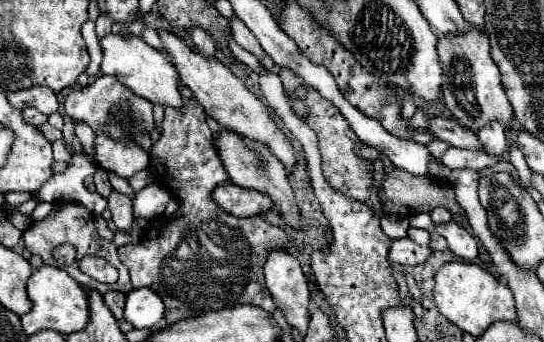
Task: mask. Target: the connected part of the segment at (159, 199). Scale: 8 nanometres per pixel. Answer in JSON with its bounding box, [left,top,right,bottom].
[133,183,171,221]

